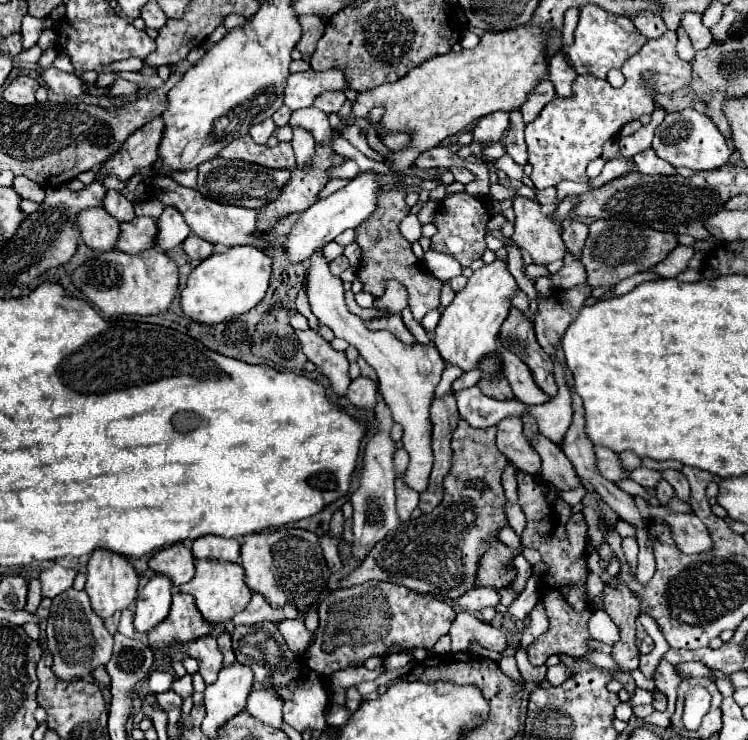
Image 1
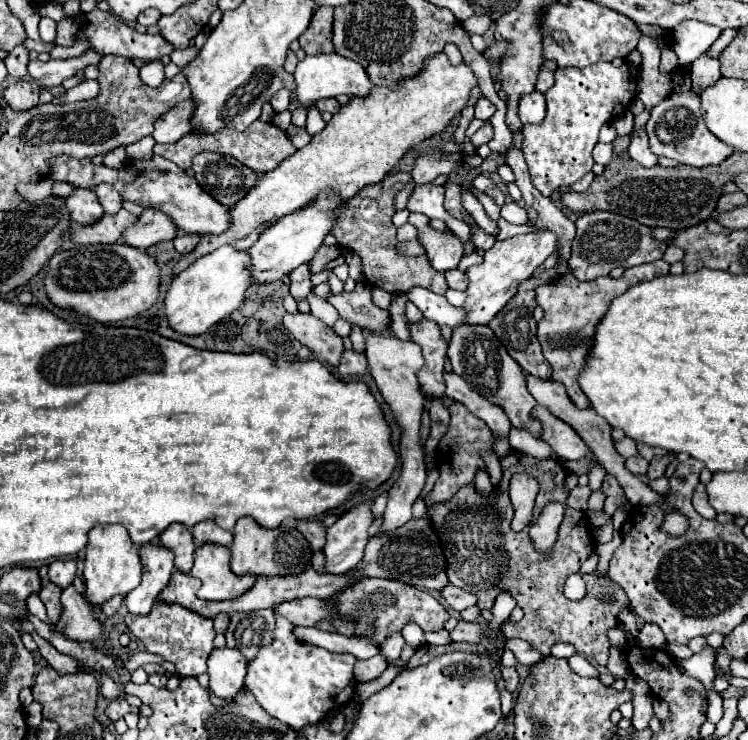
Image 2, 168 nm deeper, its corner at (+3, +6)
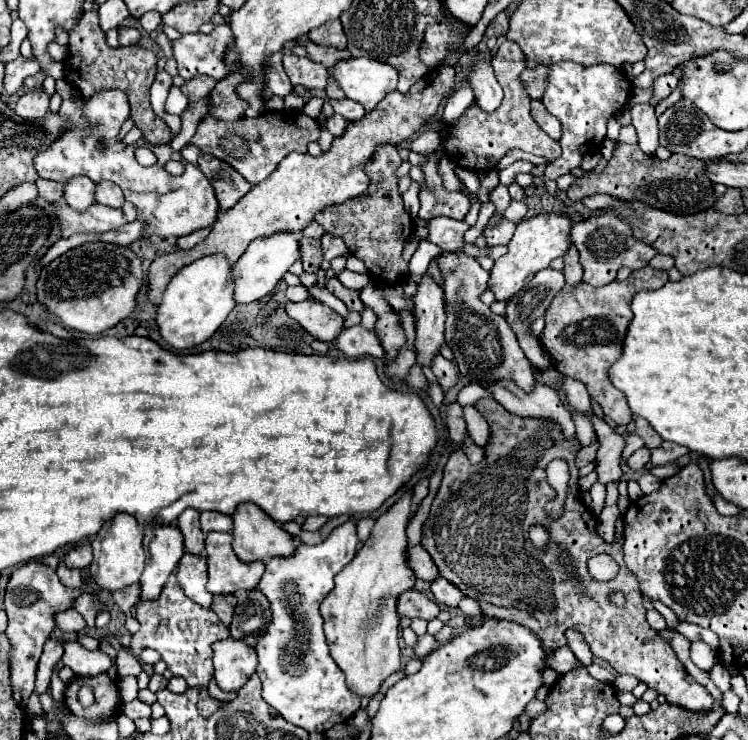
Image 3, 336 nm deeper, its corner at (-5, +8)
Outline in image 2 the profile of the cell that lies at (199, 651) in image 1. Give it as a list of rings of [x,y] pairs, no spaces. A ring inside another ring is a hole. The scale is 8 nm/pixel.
[[[156,602],[146,616],[132,616],[126,614],[126,626],[130,634],[146,646],[148,652],[160,654],[164,660],[174,662],[176,670],[182,678],[198,676],[206,672],[206,660],[210,652],[214,650],[214,628],[212,620],[204,618],[196,612],[188,612],[186,608],[180,608],[178,604],[160,604]]]

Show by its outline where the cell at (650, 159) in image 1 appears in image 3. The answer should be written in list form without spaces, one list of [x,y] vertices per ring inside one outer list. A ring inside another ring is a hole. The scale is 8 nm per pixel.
[[[636,104],[632,106],[632,124],[638,132],[638,146],[644,154],[652,154],[658,148],[658,124],[654,116],[654,106]]]

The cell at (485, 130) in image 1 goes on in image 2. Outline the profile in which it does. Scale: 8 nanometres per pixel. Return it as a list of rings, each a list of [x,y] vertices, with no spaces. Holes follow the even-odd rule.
[[[480,98],[480,100],[476,102],[476,118],[488,122],[494,112],[496,112],[496,106],[494,106],[488,98]]]

